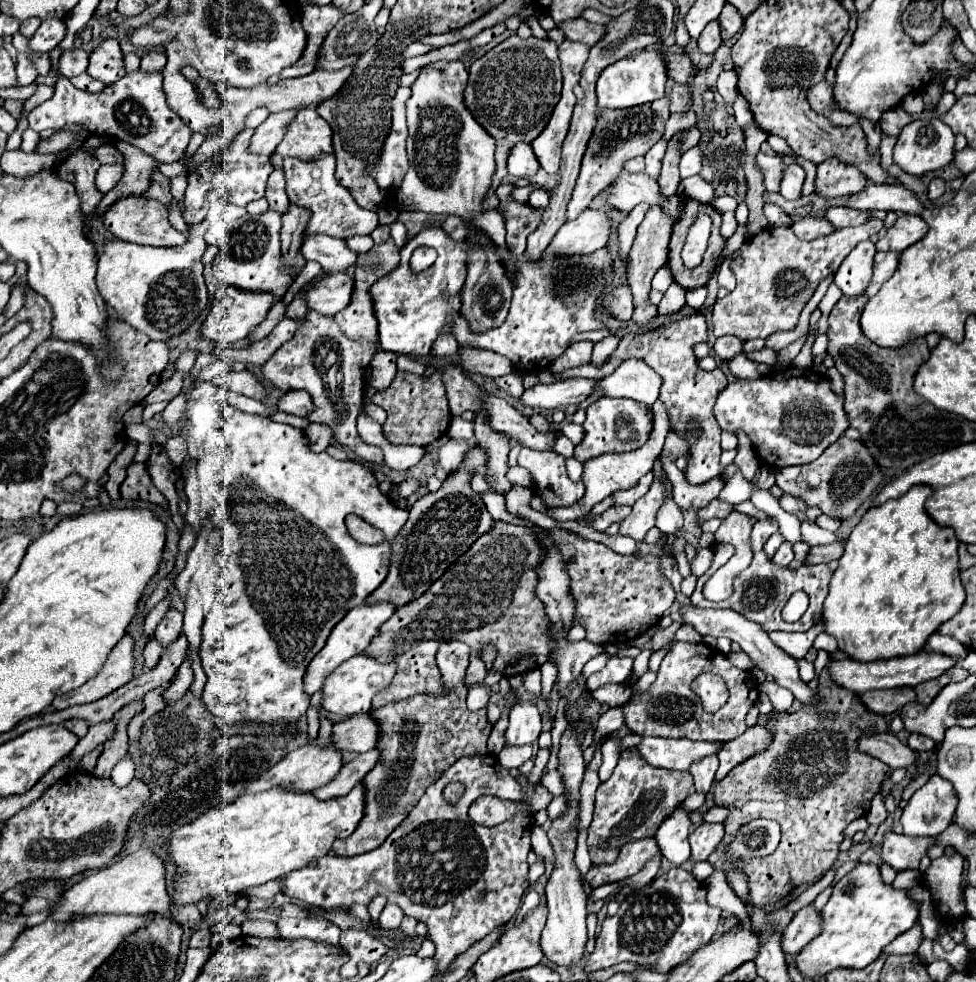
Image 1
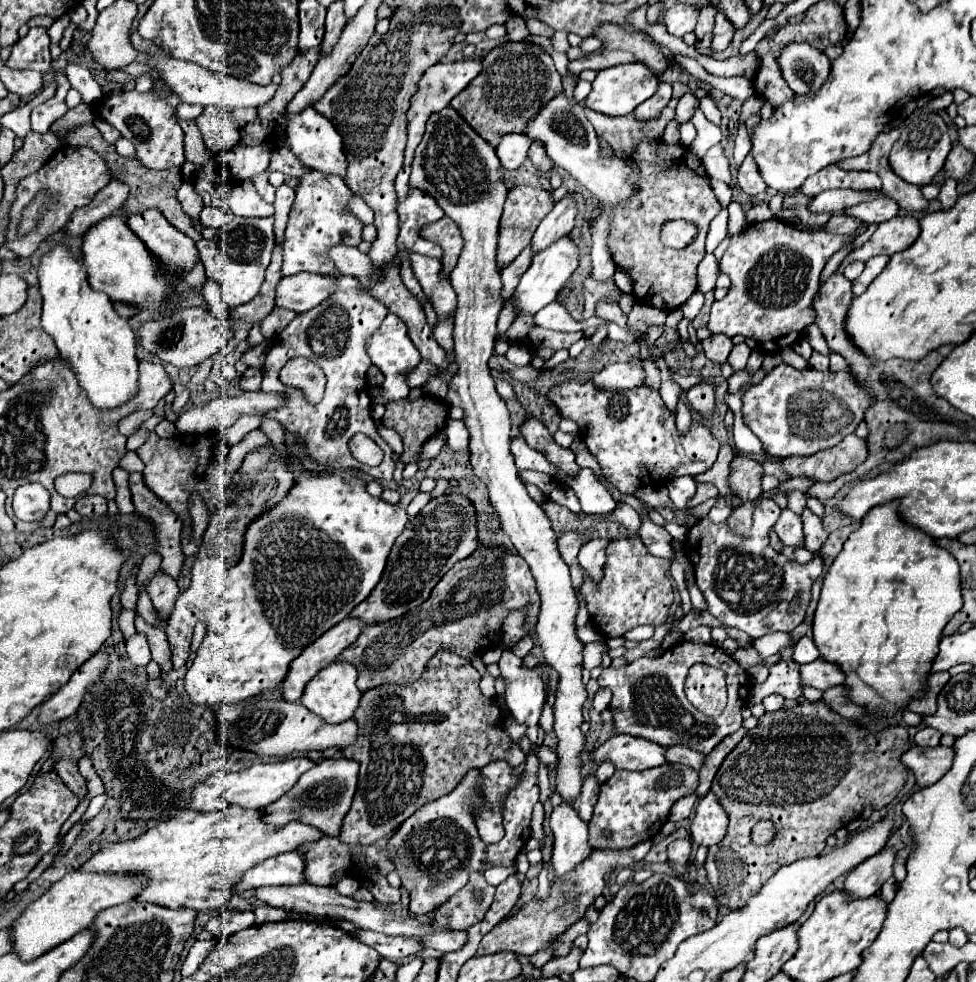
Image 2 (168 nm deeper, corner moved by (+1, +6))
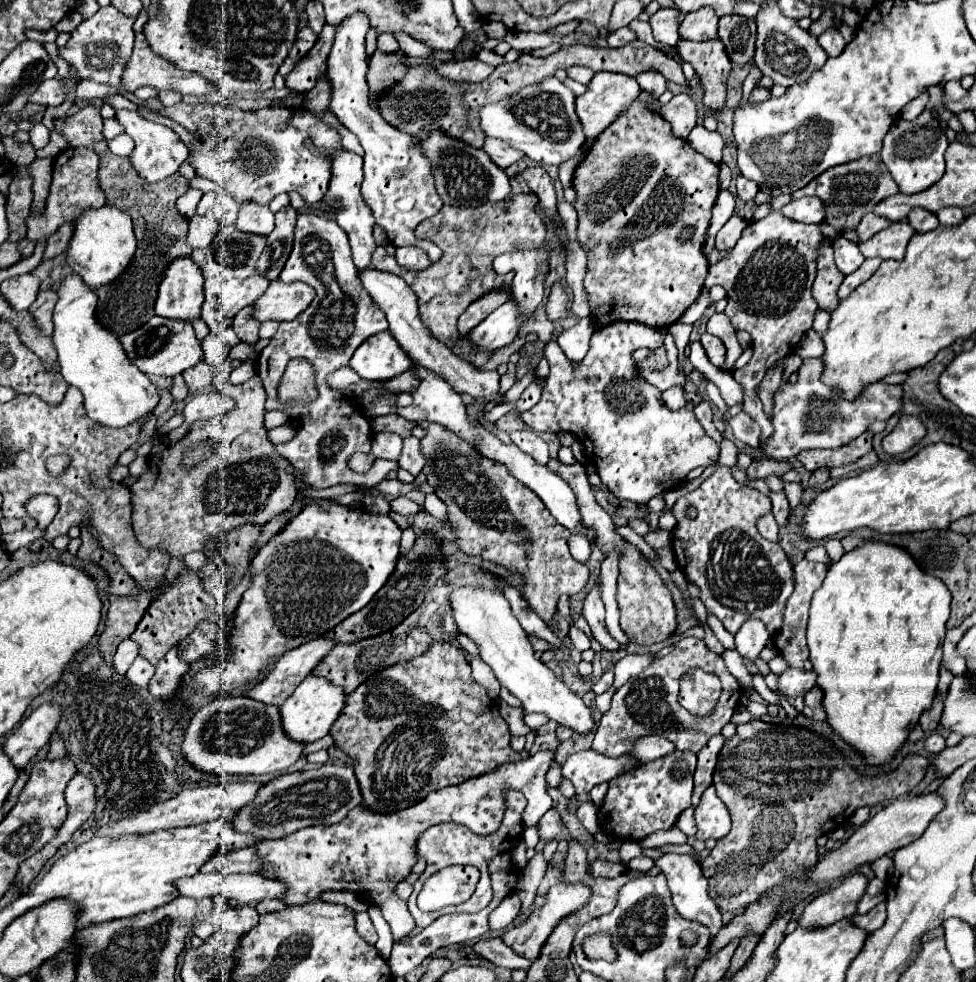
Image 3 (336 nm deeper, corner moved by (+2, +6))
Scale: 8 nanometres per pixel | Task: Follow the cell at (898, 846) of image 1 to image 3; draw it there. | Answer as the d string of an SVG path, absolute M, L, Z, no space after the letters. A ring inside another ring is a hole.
M862 874L848 876L838 888L816 896L798 916L798 928L828 928L834 922L856 914L856 904L864 894L868 880Z

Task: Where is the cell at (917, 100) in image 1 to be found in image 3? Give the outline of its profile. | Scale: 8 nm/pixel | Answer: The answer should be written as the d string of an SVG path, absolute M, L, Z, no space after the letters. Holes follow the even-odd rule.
M926 92L926 94L920 94L916 100L912 100L912 104L906 104L906 106L902 108L900 118L904 118L904 120L914 120L914 118L918 118L918 116L924 112L926 104L928 104L928 92Z

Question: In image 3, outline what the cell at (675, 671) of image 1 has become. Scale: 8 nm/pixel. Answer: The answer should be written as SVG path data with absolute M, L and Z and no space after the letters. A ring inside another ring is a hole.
M682 638L680 642L674 644L674 650L668 656L654 660L638 676L630 678L624 686L620 686L614 692L610 710L604 712L590 748L608 758L620 756L626 752L626 744L632 744L636 738L658 734L668 738L678 750L700 752L706 746L706 742L714 734L720 734L722 726L730 722L730 716L738 706L738 698L740 698L740 684L728 672L722 656L708 650L706 644L698 638ZM692 668L702 668L704 672L716 674L722 682L722 694L710 716L694 716L686 712L686 708L682 708L678 702L680 676Z

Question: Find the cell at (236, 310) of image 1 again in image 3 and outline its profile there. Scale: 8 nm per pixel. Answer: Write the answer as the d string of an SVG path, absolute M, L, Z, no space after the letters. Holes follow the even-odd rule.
M154 316L152 320L148 320L148 324L144 324L144 328L138 328L136 332L122 336L120 342L122 342L126 356L132 360L132 364L138 366L144 374L152 374L152 376L182 374L186 368L196 366L204 358L202 342L196 338L192 324L164 320L160 316Z

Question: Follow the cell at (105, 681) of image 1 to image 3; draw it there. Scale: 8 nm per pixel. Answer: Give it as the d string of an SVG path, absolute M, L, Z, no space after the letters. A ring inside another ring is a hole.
M42 704L30 716L26 716L20 726L6 738L2 750L12 760L12 764L22 770L36 754L48 744L52 730L58 726L60 706Z

